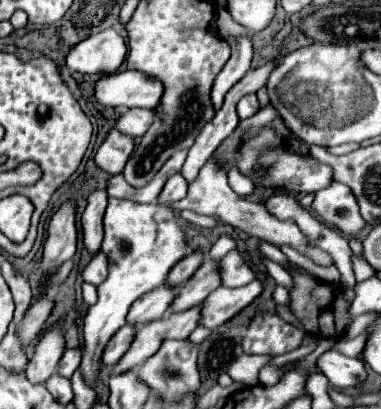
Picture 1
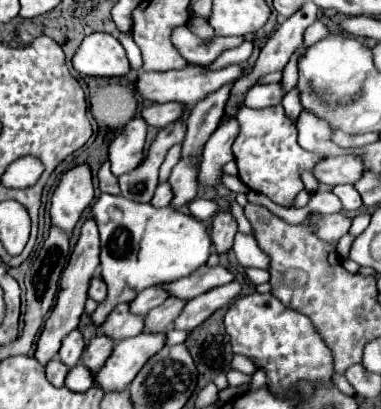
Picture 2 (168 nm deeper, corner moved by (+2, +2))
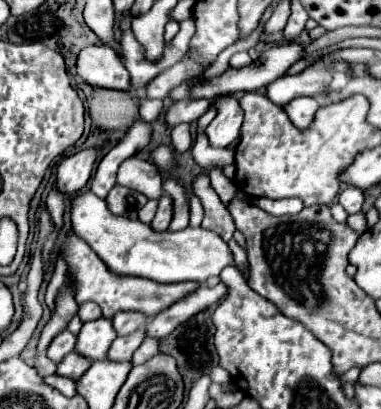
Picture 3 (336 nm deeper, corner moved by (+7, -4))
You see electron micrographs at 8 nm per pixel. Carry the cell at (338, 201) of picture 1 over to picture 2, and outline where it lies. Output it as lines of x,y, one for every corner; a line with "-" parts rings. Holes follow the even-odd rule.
344,184
344,186
334,186
332,190
340,200
346,212
356,212
362,208
362,198
358,194
358,190
352,184

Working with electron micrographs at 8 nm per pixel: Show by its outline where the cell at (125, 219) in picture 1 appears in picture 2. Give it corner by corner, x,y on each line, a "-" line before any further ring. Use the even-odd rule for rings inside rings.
102,194
96,204
92,206
92,218
100,230
100,272
108,286
108,296
102,304
98,304
96,312
92,314
94,324
98,326
106,316
122,302
130,302
138,292
162,282
174,282
184,276
190,276
194,270
204,266
212,254
212,238
204,222
196,220
184,212
170,212
170,208
154,208
152,204
130,202
122,196

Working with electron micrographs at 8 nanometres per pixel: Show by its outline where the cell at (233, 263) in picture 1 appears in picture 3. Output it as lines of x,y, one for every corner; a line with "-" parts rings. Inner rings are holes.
69,234
65,240
65,246
61,246
61,252
69,264
69,276
75,282
75,298
79,304
83,302
97,302
103,310
103,316
111,318
119,310
139,310
145,312
147,316
159,314
165,310
165,306
171,306
173,302
179,302
185,298
185,294
191,294
201,286
199,282
179,282
179,284
157,284
145,278
121,278
117,274
111,274
107,266
101,262
101,258
77,236

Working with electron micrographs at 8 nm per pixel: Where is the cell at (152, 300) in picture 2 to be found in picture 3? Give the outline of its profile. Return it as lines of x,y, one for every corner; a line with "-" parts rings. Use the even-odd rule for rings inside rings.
121,312
121,314
115,314
113,316
113,326
115,326
115,330
117,330
117,334
119,336
127,336
127,334
131,334
131,332
135,332
139,326
143,326
145,324
145,314
141,314
141,312

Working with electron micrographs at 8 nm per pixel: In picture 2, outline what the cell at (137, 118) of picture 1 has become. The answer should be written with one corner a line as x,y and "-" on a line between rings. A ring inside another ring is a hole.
166,102
166,104
152,104
142,110
142,118
156,128
168,126
176,120
180,120
186,112
186,106
180,102

